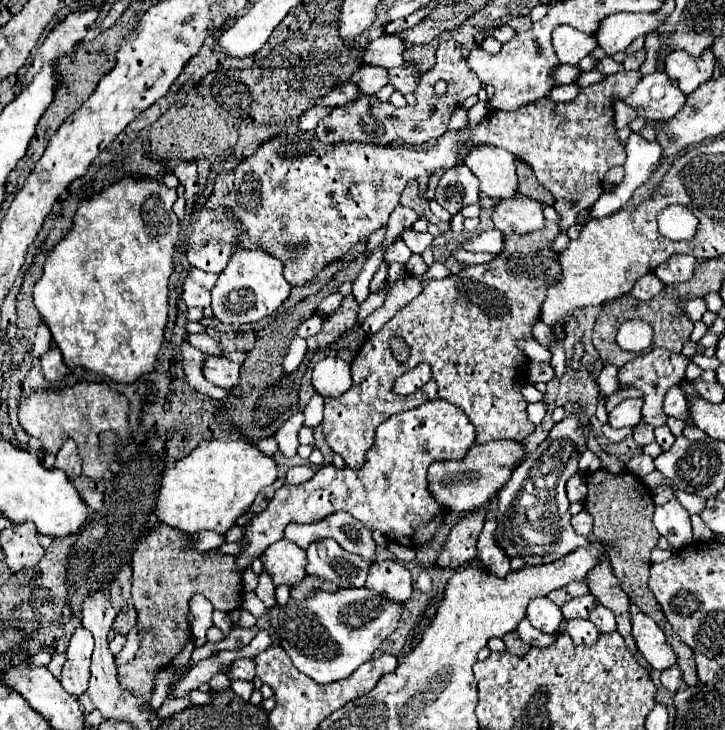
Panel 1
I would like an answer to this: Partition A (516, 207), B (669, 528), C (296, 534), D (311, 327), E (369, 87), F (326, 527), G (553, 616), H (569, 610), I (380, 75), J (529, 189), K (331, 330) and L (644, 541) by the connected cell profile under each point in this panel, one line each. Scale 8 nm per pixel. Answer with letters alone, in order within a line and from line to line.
A
B
C F
D
E I
G
H
J
K
L

